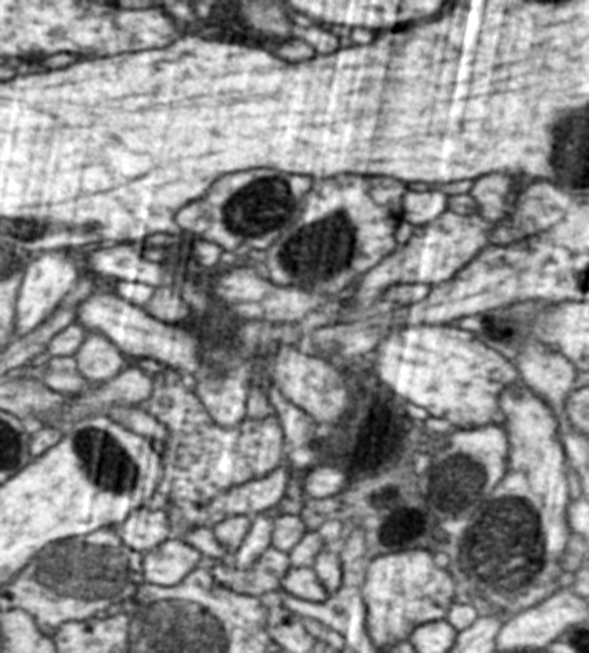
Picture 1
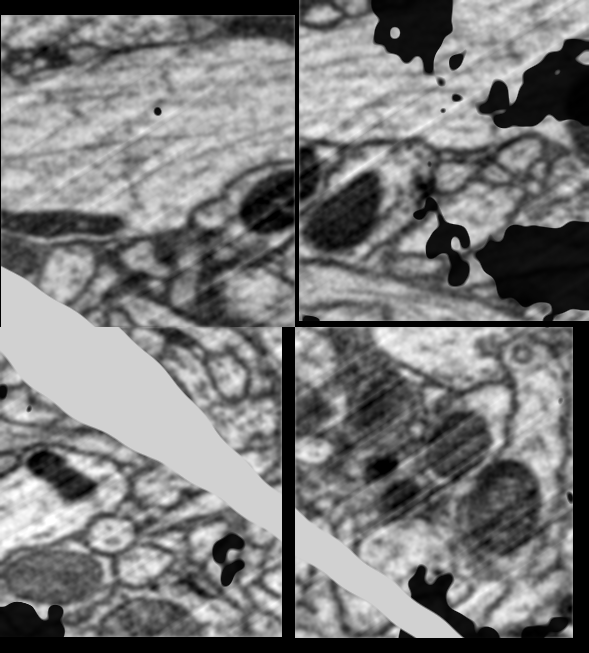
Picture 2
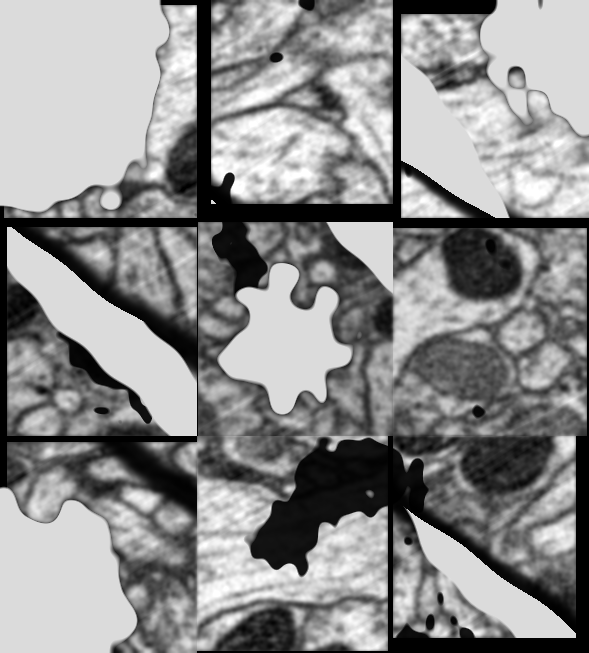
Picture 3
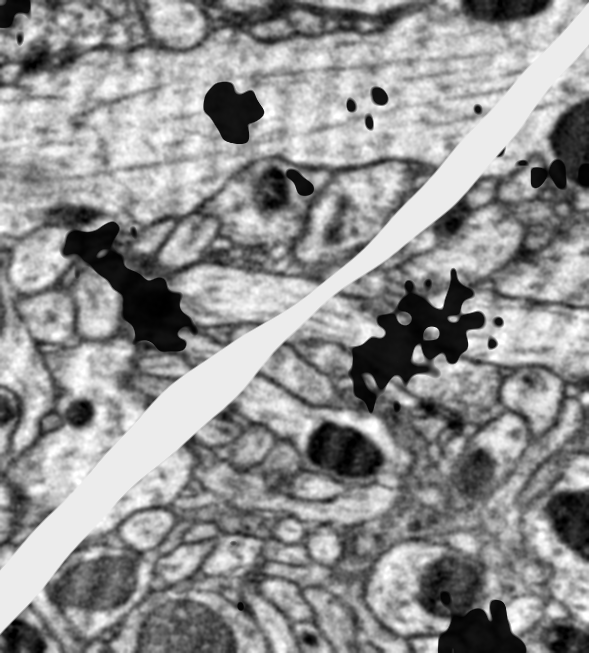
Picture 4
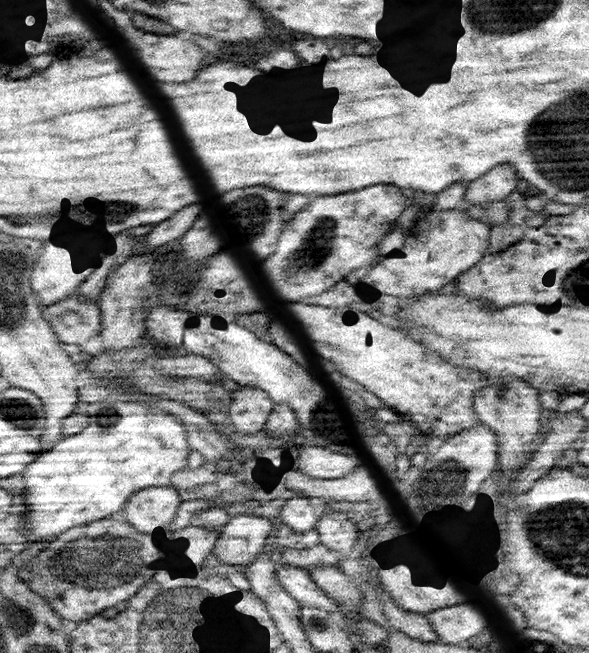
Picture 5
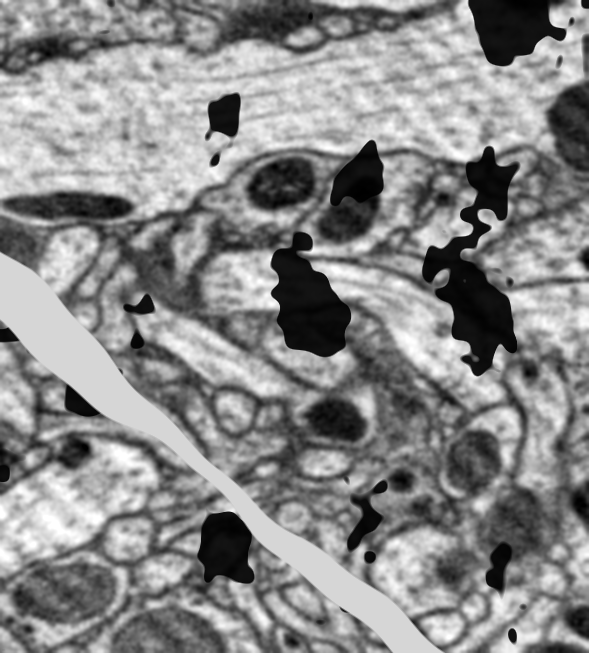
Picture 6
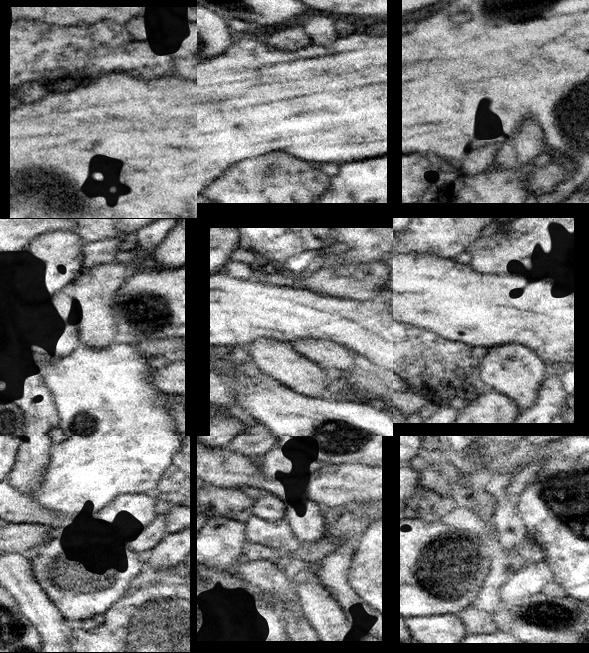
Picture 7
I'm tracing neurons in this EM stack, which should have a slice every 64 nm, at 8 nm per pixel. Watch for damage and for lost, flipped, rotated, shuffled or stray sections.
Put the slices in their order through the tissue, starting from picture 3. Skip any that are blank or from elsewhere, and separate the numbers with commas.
3, 1, 2, 6, 5, 4, 7

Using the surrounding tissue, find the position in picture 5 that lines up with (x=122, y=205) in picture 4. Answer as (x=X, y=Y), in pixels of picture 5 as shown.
(x=152, y=195)

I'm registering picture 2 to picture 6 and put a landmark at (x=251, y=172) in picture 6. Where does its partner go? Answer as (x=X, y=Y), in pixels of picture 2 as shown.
(x=253, y=184)

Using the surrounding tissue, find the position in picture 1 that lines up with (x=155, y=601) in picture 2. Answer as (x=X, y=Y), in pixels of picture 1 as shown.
(x=182, y=599)

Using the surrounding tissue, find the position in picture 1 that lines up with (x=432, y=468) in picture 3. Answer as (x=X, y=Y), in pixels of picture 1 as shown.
(x=248, y=256)

